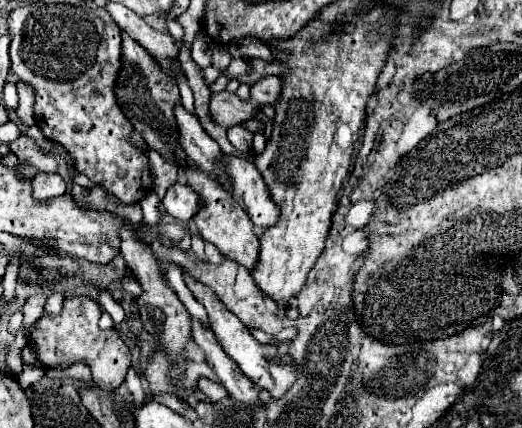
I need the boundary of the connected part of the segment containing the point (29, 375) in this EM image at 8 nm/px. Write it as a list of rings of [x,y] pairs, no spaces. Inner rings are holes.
[[[26,365],[23,369],[23,372],[17,376],[17,381],[23,391],[25,391],[33,383],[39,381],[45,372],[41,368],[31,367]]]

